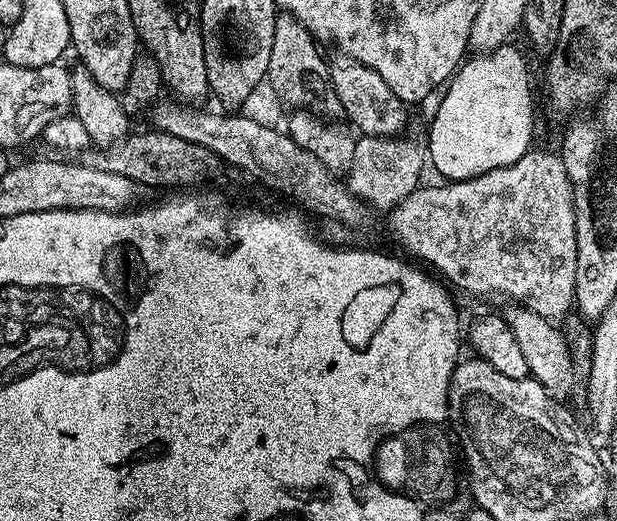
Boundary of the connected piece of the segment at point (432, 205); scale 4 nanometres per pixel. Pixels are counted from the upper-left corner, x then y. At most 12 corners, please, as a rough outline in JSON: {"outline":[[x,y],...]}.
{"outline":[[560,153],[422,184],[388,211],[450,287],[574,309]]}

